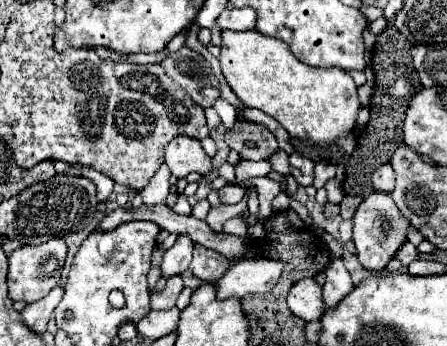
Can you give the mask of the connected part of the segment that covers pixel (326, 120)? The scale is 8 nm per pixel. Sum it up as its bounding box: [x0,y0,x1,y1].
[220,30,360,146]

